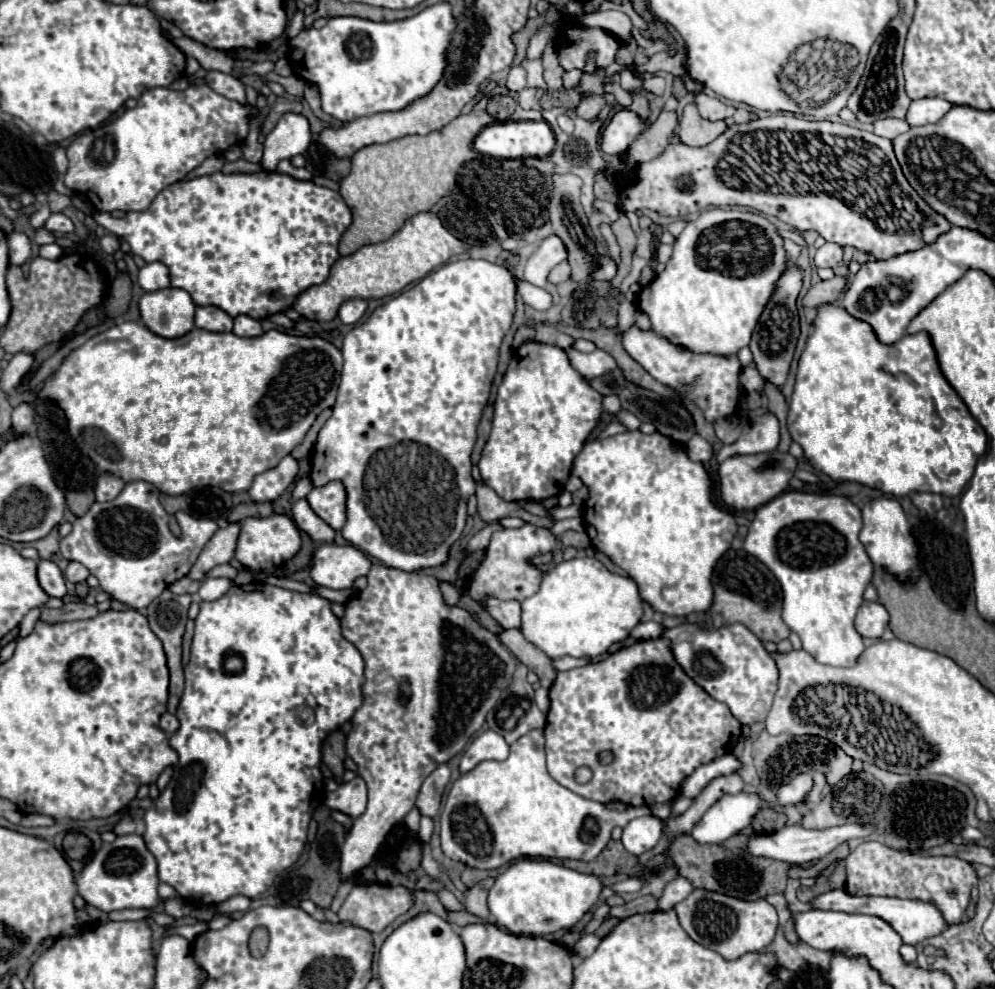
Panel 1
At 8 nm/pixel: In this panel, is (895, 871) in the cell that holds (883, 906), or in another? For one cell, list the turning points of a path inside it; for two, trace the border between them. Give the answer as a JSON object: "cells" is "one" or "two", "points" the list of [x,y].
{"cells":"two","points":[[845,889],[854,896],[896,897],[932,903],[941,912],[941,915],[944,916],[945,921],[950,926]]}

